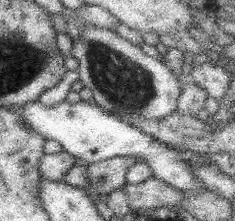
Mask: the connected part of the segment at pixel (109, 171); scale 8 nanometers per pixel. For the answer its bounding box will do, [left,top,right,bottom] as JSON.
[86,157,140,195]

